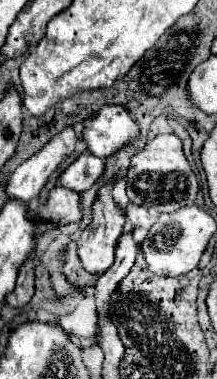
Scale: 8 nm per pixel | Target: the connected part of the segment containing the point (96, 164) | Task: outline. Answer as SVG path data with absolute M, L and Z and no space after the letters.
M81 154L69 168L59 176L61 186L75 190L75 192L85 192L89 190L105 172L105 162L97 156L91 154Z

